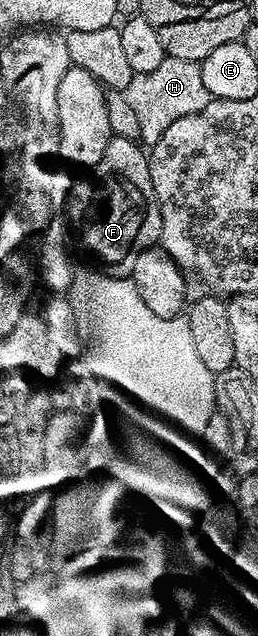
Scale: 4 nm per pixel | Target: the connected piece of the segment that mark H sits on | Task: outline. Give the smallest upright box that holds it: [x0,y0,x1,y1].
[123,55,213,145]

